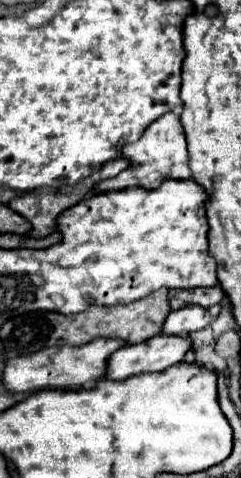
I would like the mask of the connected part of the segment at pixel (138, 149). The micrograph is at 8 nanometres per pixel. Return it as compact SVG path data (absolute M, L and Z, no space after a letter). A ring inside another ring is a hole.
M169 112L167 116L161 116L159 120L155 120L151 126L147 126L147 130L143 132L143 136L135 142L135 144L127 144L121 150L121 156L129 160L129 168L119 172L115 178L111 180L101 180L95 184L93 192L109 192L109 190L125 190L125 188L145 188L145 190L153 190L159 188L161 182L165 180L187 180L191 178L191 170L189 170L189 156L187 156L187 144L185 144L185 132L183 126L179 122L179 116Z

